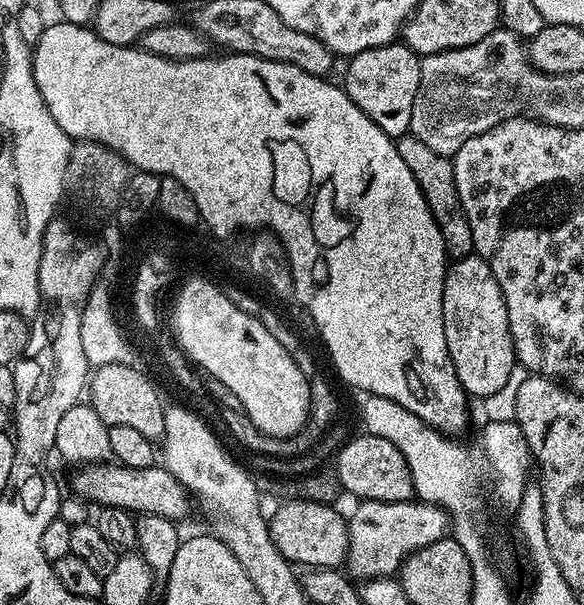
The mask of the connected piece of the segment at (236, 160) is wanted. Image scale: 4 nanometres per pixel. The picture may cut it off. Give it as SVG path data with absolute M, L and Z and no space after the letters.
M57 20L57 25L52 23L45 24L41 37L34 44L34 52L31 54L32 74L36 80L36 87L42 99L46 103L46 107L50 111L50 115L54 115L54 123L58 123L58 127L62 131L68 133L83 134L86 140L92 140L102 144L113 150L115 155L122 156L128 162L133 170L144 170L147 173L154 173L160 177L173 177L178 179L178 183L182 183L182 187L186 187L186 191L190 193L194 199L194 203L198 207L199 220L205 221L207 232L217 233L218 235L227 235L228 229L234 227L250 227L254 223L259 223L261 227L268 227L271 236L281 245L286 247L289 256L289 271L291 273L291 292L294 294L295 300L304 304L306 312L312 316L312 321L316 324L316 329L320 332L320 337L324 340L324 345L328 348L328 357L332 360L332 365L336 368L336 373L348 385L353 385L356 389L361 389L361 394L371 395L374 397L385 397L386 399L394 399L394 403L398 403L402 407L406 407L406 411L410 411L414 415L418 415L418 419L422 419L427 425L434 429L440 430L445 435L456 435L459 429L464 429L468 425L468 404L470 398L465 393L462 383L458 379L458 375L454 371L454 363L450 359L450 351L446 347L446 331L444 330L444 316L442 315L442 291L444 290L444 274L446 272L446 254L444 252L444 240L442 239L442 231L438 231L438 223L434 219L434 215L430 211L430 207L426 203L426 199L422 195L422 191L418 187L418 183L414 179L414 175L410 175L410 167L406 167L406 162L402 160L402 155L398 155L398 147L395 140L384 134L382 127L378 127L378 123L374 123L358 106L348 98L348 94L344 92L339 84L331 85L328 79L324 77L315 77L306 71L302 71L298 67L294 67L288 61L271 61L265 57L255 57L252 53L233 53L225 52L225 57L212 57L213 55L205 55L203 57L195 57L192 61L171 61L165 57L159 57L153 53L145 53L139 47L129 47L126 45L115 45L114 43L106 43L91 28L75 25L69 21Z

